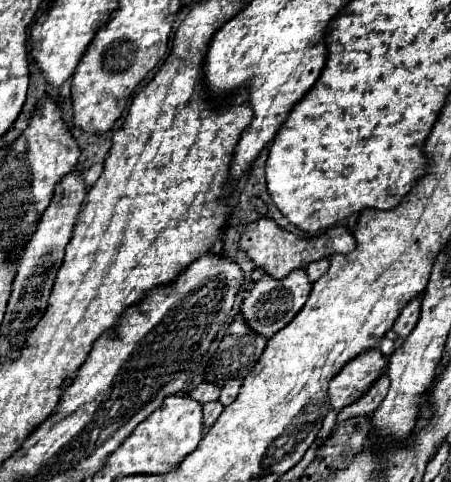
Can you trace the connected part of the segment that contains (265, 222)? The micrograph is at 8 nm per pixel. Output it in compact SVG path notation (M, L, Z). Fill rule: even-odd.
M261 217L261 219L257 219L257 221L253 221L253 223L247 225L245 233L241 235L239 245L241 245L241 249L247 251L249 259L257 267L261 267L271 277L281 279L285 275L289 275L293 269L305 267L311 261L319 261L319 259L331 257L335 253L349 253L351 249L355 249L355 237L353 237L353 233L347 227L337 225L337 227L327 229L327 233L323 233L323 235L305 239L305 237L299 237L295 233L289 233L289 231L281 229L273 219Z

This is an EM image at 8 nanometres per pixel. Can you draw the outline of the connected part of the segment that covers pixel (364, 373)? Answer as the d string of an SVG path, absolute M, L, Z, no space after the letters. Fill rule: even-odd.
M369 349L367 353L361 353L361 357L351 359L343 369L329 381L329 403L335 411L351 405L357 401L367 387L381 375L381 371L387 365L387 357L381 355L381 351Z

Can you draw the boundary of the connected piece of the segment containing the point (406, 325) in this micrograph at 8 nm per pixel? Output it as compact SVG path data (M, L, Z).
M423 293L417 295L413 301L407 303L407 307L401 309L395 325L393 325L393 331L399 335L399 337L407 337L407 333L411 333L411 329L417 325L419 321L419 311L421 311L421 301L423 301Z

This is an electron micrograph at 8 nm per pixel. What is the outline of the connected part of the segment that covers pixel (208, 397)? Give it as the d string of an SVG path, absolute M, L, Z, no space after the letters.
M203 381L203 383L199 383L189 395L191 395L195 401L199 401L199 403L203 405L203 403L209 403L209 401L219 399L219 391L221 391L219 387L215 387L215 385Z

